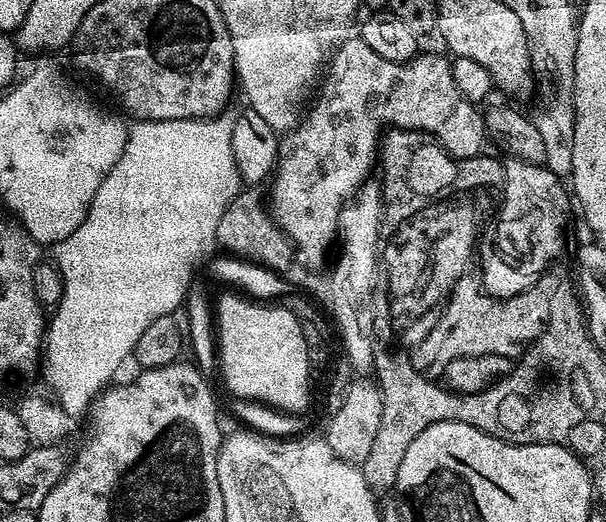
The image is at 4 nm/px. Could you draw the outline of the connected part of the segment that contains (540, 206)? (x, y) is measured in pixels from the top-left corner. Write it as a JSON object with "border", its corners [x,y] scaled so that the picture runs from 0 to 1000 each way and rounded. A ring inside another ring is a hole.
{"border":[[[835,303],[830,312],[833,333],[832,379],[823,395],[823,418],[830,423],[848,421],[856,402],[886,402],[888,429],[884,452],[893,473],[926,473],[932,466],[932,425],[937,423],[942,374],[929,352],[927,337],[917,335],[908,320],[889,312],[871,312],[861,305]],[[833,316],[833,318],[832,318]]]}

